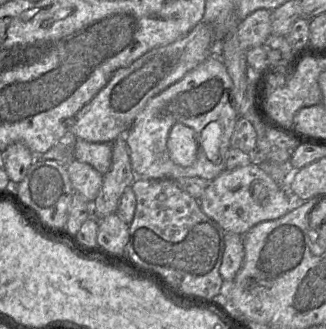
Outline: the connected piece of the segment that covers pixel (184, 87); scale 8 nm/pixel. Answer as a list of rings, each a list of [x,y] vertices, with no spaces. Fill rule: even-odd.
[[[211,55],[182,79],[167,87],[151,98],[136,116],[133,124],[124,135],[130,162],[136,178],[169,179],[176,181],[183,177],[198,177],[211,182],[225,170],[226,155],[230,148],[230,139],[239,118],[233,93],[233,82],[220,57]],[[175,124],[183,124],[194,130],[197,140],[197,157],[189,167],[181,167],[169,157],[167,139]]]

